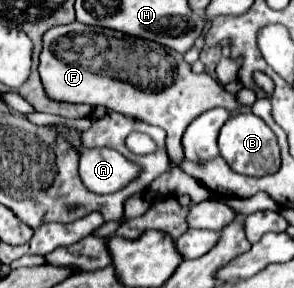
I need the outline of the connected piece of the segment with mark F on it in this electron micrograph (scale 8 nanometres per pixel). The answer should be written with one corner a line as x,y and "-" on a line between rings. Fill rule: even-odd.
80,22
62,24
50,28
42,36
42,52
38,74
48,98
56,102
106,106
108,112
122,112
136,116
136,120
160,126
166,130
166,148
170,166
164,174
152,182
149,191
160,196
190,196
192,202
202,202
210,198
210,190
198,180
184,174
180,160
184,158
180,138
188,124
206,110
226,108
234,112
240,108
236,96
226,92
208,74
194,74
190,64
184,62
182,54
168,50
156,42
146,42
142,38
132,38
122,32
88,26

